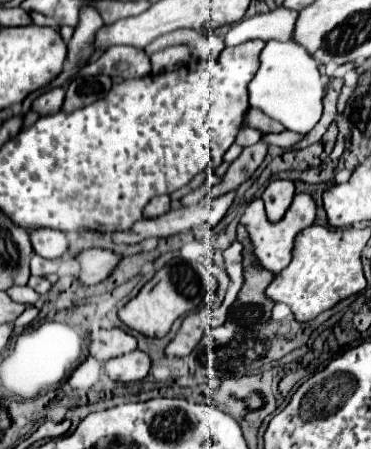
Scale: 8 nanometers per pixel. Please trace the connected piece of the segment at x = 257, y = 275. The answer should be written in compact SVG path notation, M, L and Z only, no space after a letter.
M237 225L237 241L243 243L243 287L237 295L237 301L231 305L229 319L237 327L255 327L271 319L273 301L265 297L267 285L273 281L273 273L261 267L253 255L253 247L245 227Z

